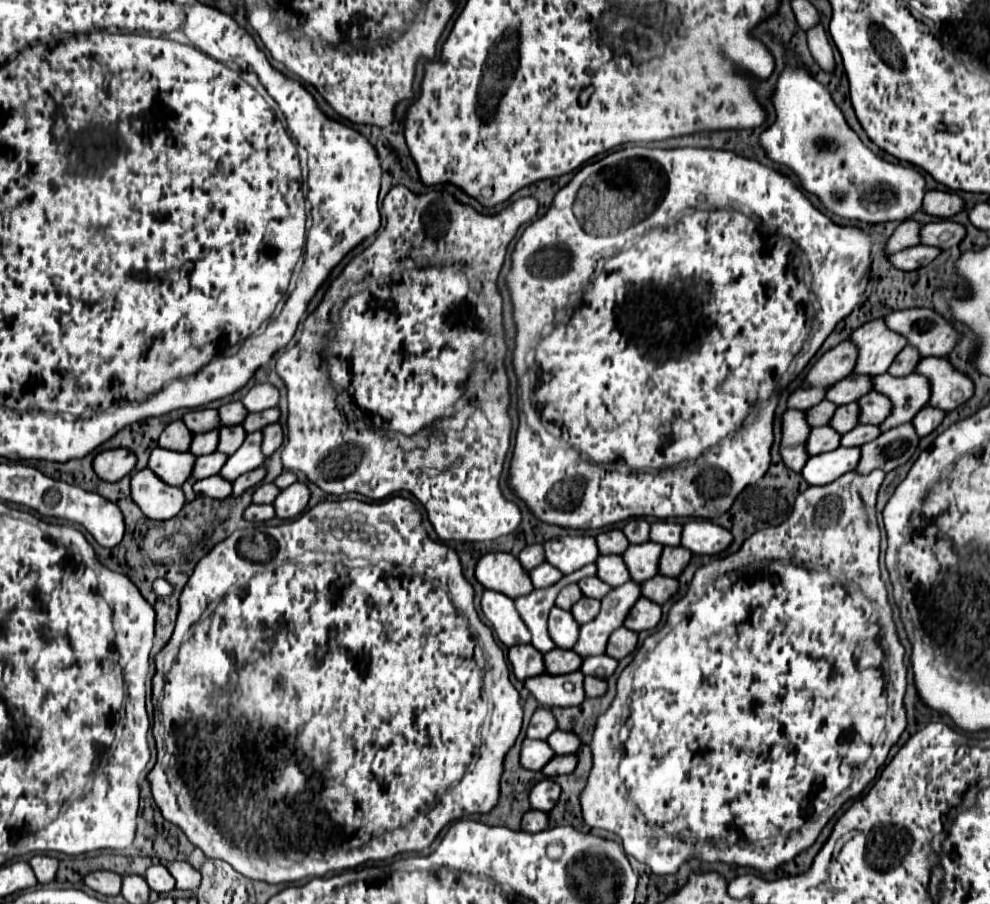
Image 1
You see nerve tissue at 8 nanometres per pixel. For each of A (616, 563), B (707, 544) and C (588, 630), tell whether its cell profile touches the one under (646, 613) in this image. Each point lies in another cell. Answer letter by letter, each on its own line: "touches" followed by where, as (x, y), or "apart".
A: apart
B: apart
C: touches (631, 609)

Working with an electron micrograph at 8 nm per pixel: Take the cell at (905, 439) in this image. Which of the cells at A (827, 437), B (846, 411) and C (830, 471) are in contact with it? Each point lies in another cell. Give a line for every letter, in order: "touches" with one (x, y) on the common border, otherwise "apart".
A: apart
B: apart
C: touches (859, 459)

